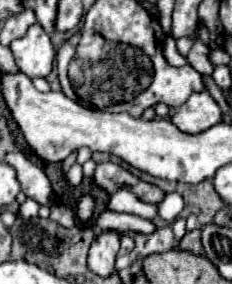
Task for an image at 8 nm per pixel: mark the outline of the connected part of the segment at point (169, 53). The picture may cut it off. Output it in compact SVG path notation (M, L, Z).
M168 38L168 40L164 42L164 58L166 58L166 62L168 62L170 66L176 66L176 68L188 64L186 58L178 54L178 50L176 50L176 40L174 40L174 38Z

